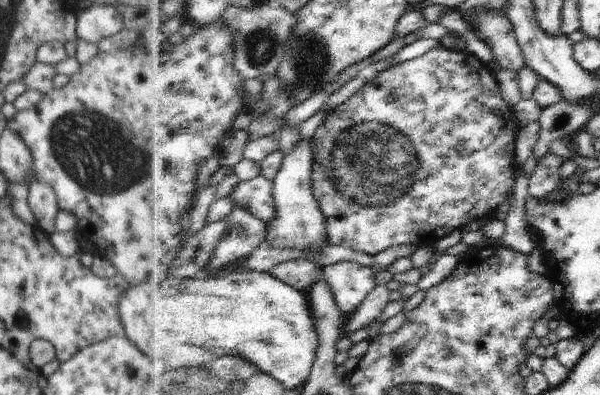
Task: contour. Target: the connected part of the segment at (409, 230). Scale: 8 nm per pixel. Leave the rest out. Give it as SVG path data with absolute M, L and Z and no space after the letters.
M438 46L422 57L378 73L354 97L328 114L315 130L312 139L317 161L314 167L313 188L326 217L329 218L332 246L344 246L370 255L378 255L390 247L402 245L423 248L442 241L454 231L463 230L472 221L492 220L498 207L515 193L517 184L518 138L521 136L521 126L512 106L504 97L501 82L498 81L495 72L467 49Z

